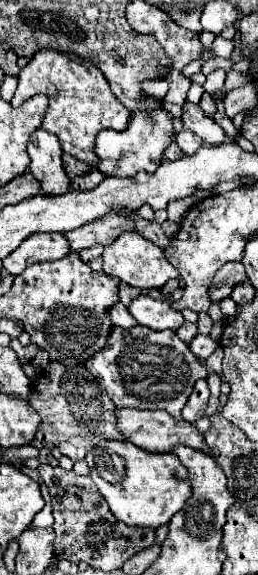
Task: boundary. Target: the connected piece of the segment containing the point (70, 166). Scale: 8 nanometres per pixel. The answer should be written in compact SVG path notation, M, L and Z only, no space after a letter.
M63 155L63 161L65 161L65 173L73 179L73 177L81 177L81 175L87 175L87 171L91 171L93 167L71 157L71 155Z

